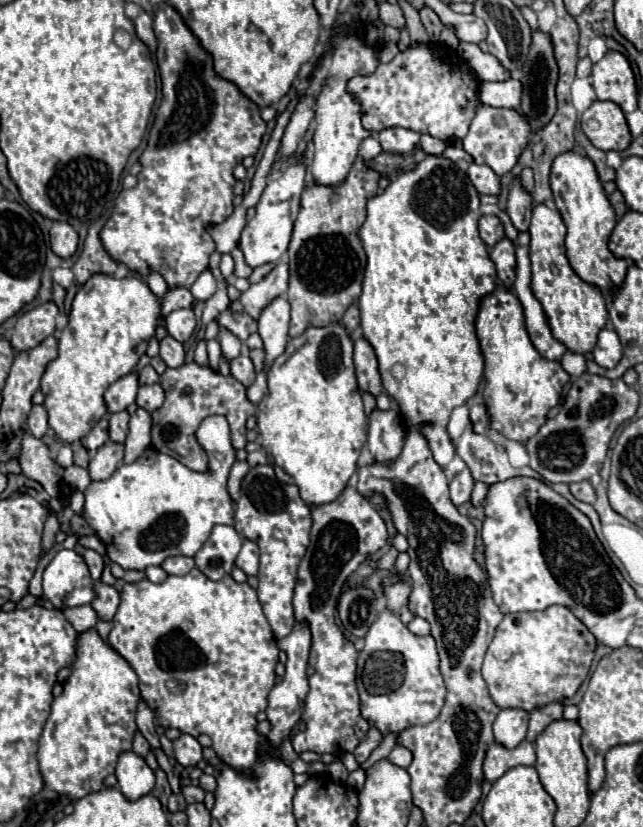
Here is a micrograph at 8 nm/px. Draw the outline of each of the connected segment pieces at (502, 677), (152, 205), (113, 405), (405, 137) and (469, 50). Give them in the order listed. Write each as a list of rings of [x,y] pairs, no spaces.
[[[549,606],[543,612],[505,614],[487,648],[483,662],[483,678],[489,686],[493,702],[499,708],[525,708],[527,712],[531,712],[541,704],[573,696],[589,672],[595,648],[597,642],[593,640],[593,636],[589,636],[585,624],[581,624],[581,620],[577,620],[573,612],[569,612],[569,608],[565,606]]]
[[[167,2],[159,4],[159,8],[153,12],[153,30],[155,30],[155,38],[157,38],[157,64],[159,64],[159,72],[161,72],[161,92],[163,92],[163,102],[157,110],[155,122],[151,126],[149,132],[149,140],[147,140],[147,148],[143,150],[143,154],[139,156],[139,164],[141,164],[141,172],[137,174],[137,186],[131,190],[123,190],[117,200],[115,200],[115,208],[111,218],[105,222],[105,226],[101,228],[101,242],[105,252],[119,264],[125,264],[131,272],[137,272],[139,276],[147,278],[151,272],[159,272],[169,288],[191,288],[191,284],[197,280],[197,276],[201,272],[205,272],[209,268],[209,256],[215,252],[215,242],[213,238],[205,232],[207,224],[221,224],[223,220],[227,220],[233,214],[233,186],[235,186],[235,178],[233,178],[233,168],[245,158],[245,156],[255,156],[255,152],[261,146],[261,138],[267,130],[267,124],[263,122],[263,118],[259,116],[259,106],[255,102],[251,102],[233,82],[221,78],[215,68],[213,68],[213,56],[201,46],[199,38],[189,30],[189,26],[185,24],[185,20],[181,18],[181,14]]]
[[[133,370],[127,376],[119,378],[115,384],[111,384],[105,392],[105,402],[109,412],[121,412],[125,410],[129,404],[135,402],[139,390],[139,372]]]
[[[387,128],[385,132],[377,134],[381,148],[387,152],[411,152],[419,144],[417,132],[405,132],[405,128]]]
[[[459,44],[459,58],[477,72],[485,82],[503,82],[509,80],[509,70],[489,52],[483,52],[477,44]]]

